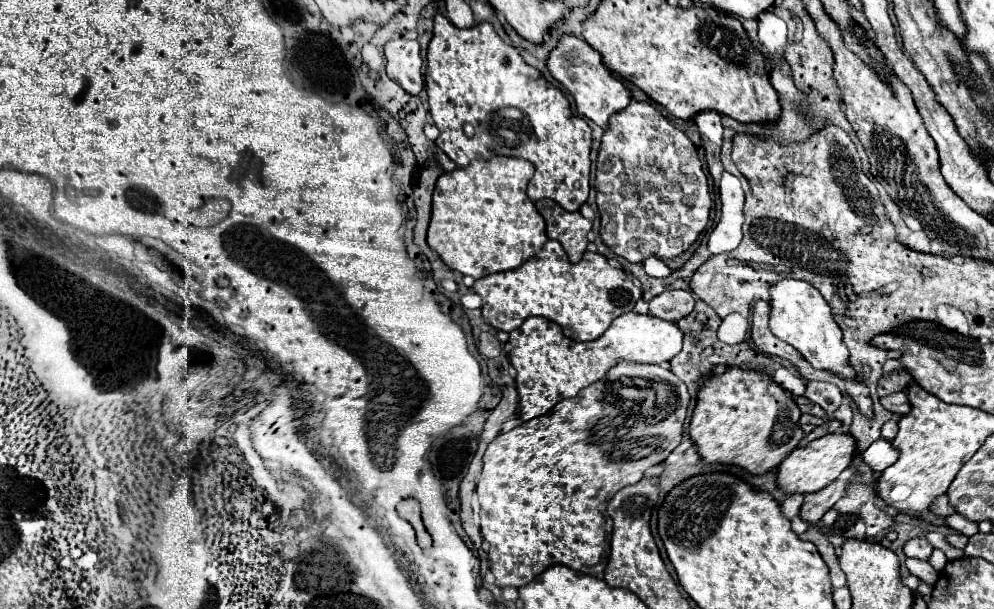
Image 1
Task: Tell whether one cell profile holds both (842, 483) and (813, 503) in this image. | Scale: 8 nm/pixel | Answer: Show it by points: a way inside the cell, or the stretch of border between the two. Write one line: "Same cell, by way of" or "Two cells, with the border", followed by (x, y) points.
Same cell, by way of (827, 493)

